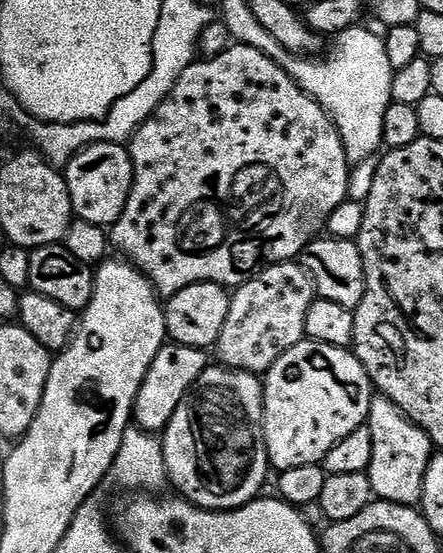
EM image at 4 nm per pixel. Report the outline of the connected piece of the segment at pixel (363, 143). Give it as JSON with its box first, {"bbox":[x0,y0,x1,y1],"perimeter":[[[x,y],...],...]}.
{"bbox":[273,25,395,164],"perimeter":[[[366,25],[350,26],[334,35],[332,42],[335,43],[324,58],[295,54],[284,46],[275,46],[273,57],[312,100],[321,104],[341,136],[348,163],[354,164],[380,153],[381,128],[385,124],[385,108],[391,103],[395,70],[389,64],[389,56],[385,56],[383,38],[374,35]]]}

